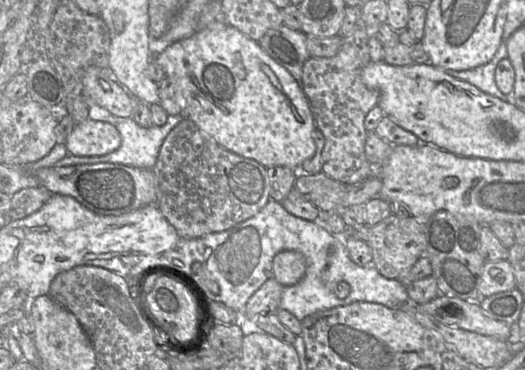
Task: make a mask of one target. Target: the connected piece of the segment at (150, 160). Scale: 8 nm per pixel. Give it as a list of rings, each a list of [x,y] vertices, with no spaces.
[[[181,114],[169,115],[166,123],[162,126],[153,125],[151,127],[143,127],[139,125],[133,118],[123,117],[123,120],[115,124],[122,137],[121,145],[117,150],[102,156],[75,156],[68,154],[63,159],[61,159],[56,164],[56,166],[114,163],[144,169],[154,169],[164,140],[170,131],[175,128],[183,119],[184,116]]]

